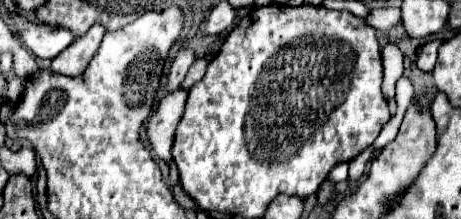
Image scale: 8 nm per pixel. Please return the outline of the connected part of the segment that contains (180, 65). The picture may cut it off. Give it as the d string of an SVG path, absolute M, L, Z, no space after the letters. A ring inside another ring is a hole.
M180 50L180 52L178 52L178 56L174 58L172 68L170 68L166 92L172 92L172 90L176 90L176 88L182 84L182 80L186 78L190 66L194 64L194 60L196 60L196 54L194 54L192 50Z

